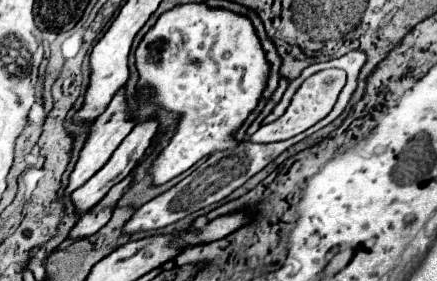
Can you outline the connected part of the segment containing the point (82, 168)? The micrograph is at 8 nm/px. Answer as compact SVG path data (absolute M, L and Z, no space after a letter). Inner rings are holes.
M122 88L122 90L112 98L112 102L110 102L110 106L104 110L104 114L100 114L100 116L96 118L96 122L92 124L90 134L88 134L88 138L86 138L82 150L80 150L78 162L76 162L72 174L70 174L68 186L66 186L66 190L64 190L64 196L70 196L70 194L72 194L76 188L80 188L88 178L92 178L92 176L110 160L110 156L114 154L114 150L116 150L116 148L120 146L120 142L130 134L132 128L134 128L134 124L132 124L132 120L130 120L128 114L126 114L126 98L124 98L124 88Z

